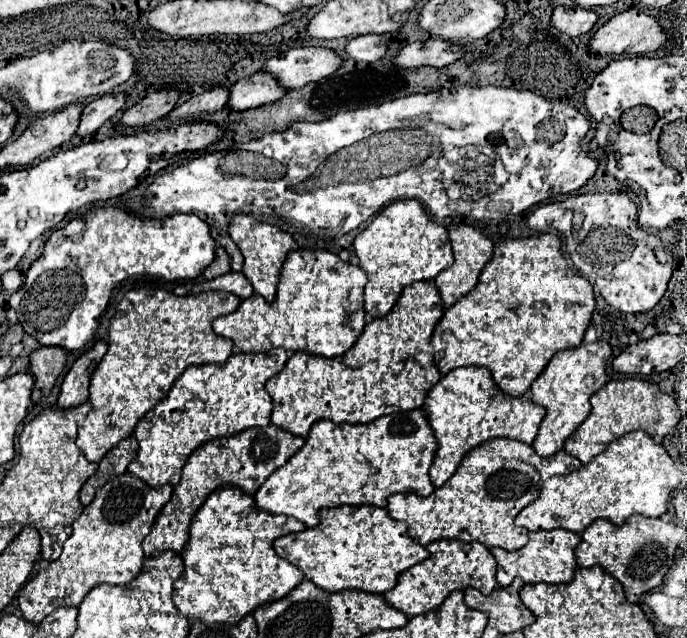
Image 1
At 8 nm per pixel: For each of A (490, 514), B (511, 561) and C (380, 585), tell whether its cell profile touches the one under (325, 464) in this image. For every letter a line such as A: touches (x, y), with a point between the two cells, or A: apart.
A: touches (407, 492)
B: apart
C: touches (344, 505)

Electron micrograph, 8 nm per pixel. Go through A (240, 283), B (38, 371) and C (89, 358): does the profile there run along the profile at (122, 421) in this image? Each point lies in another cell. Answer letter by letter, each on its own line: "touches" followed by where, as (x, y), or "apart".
A: touches (219, 290)
B: apart
C: touches (95, 369)

